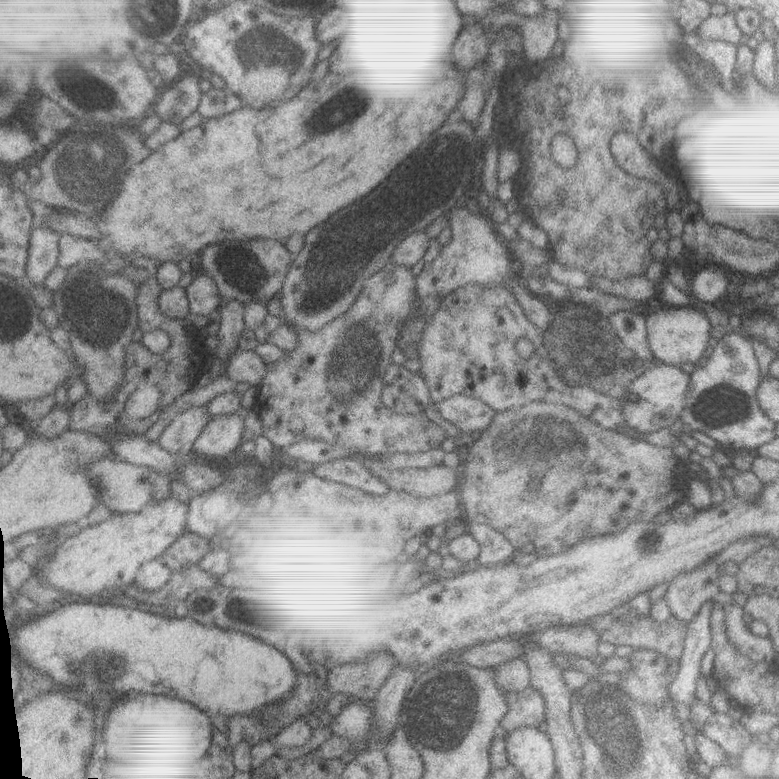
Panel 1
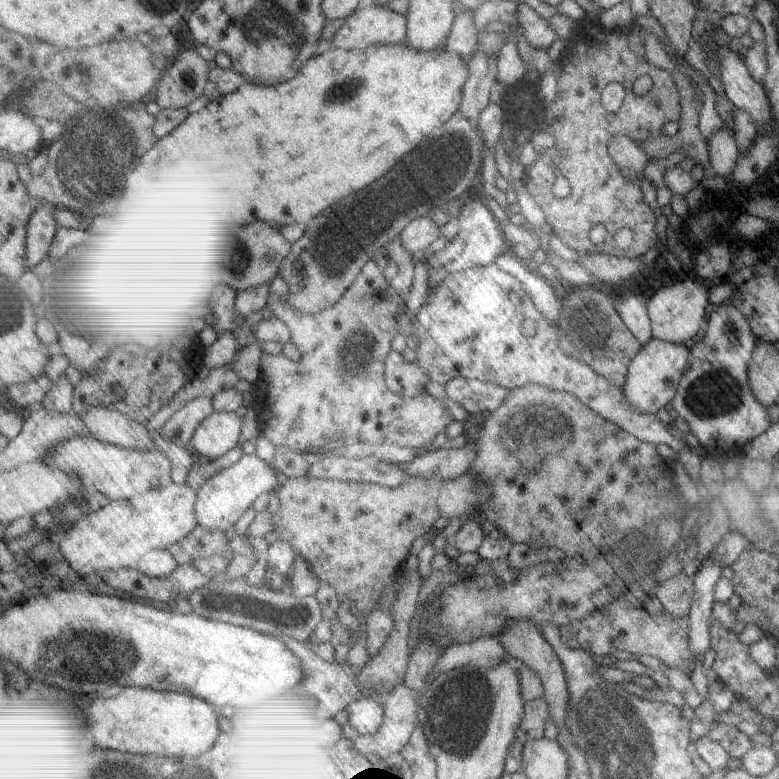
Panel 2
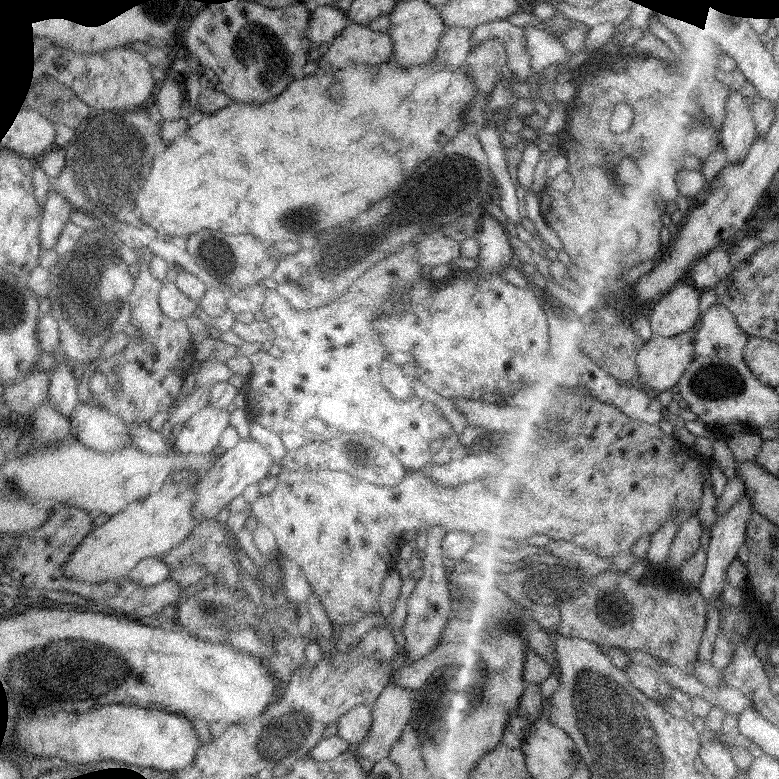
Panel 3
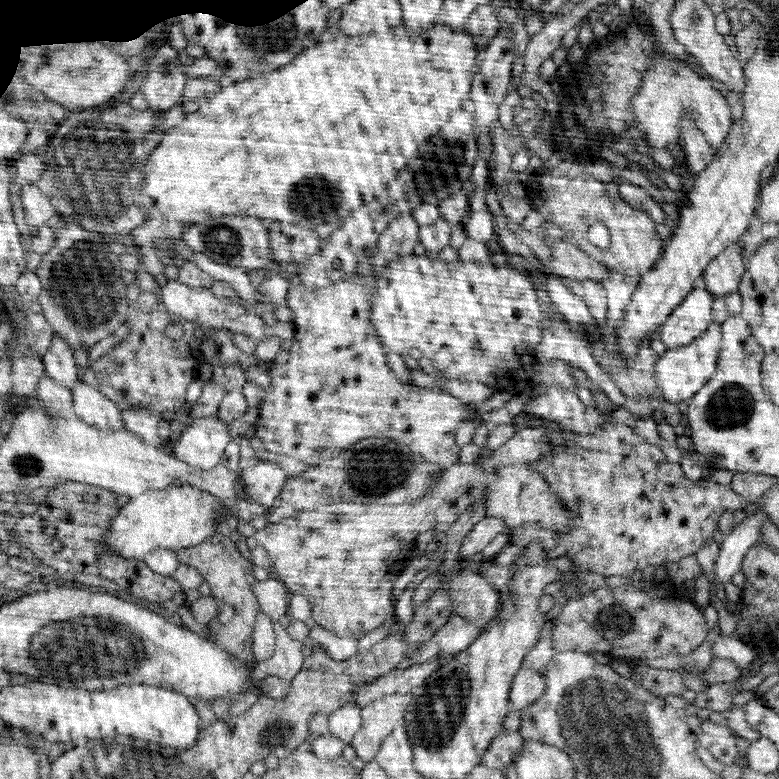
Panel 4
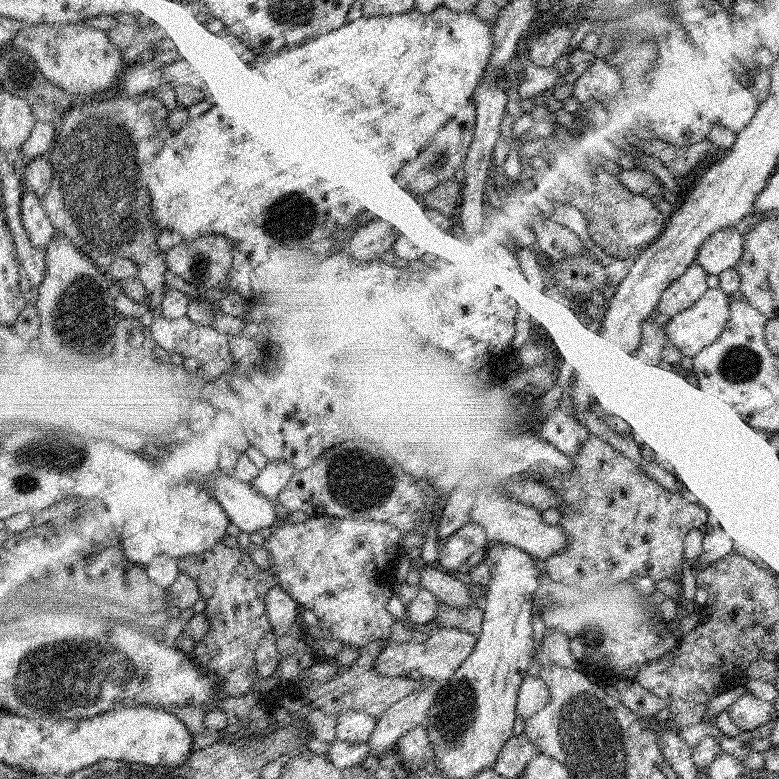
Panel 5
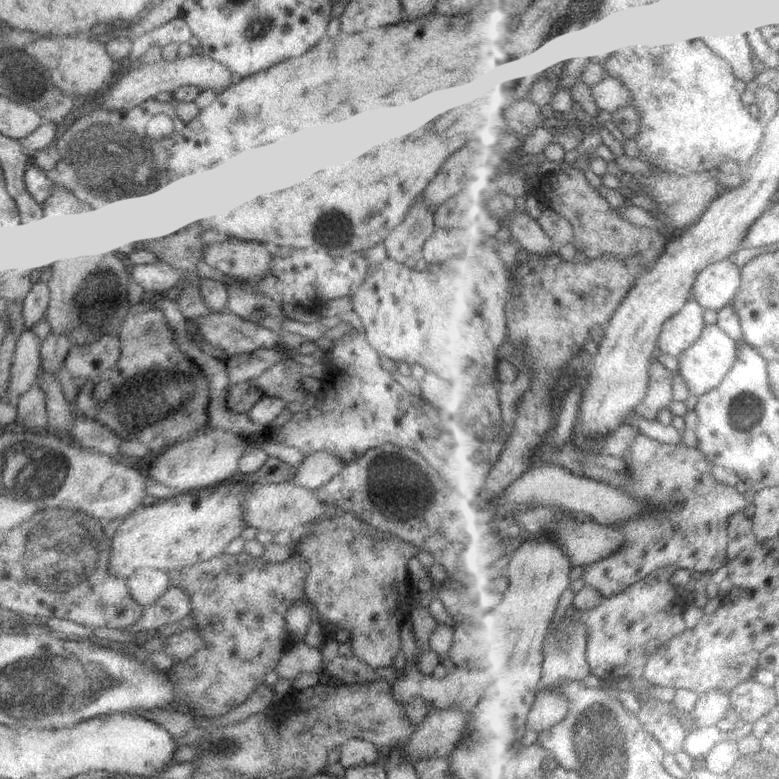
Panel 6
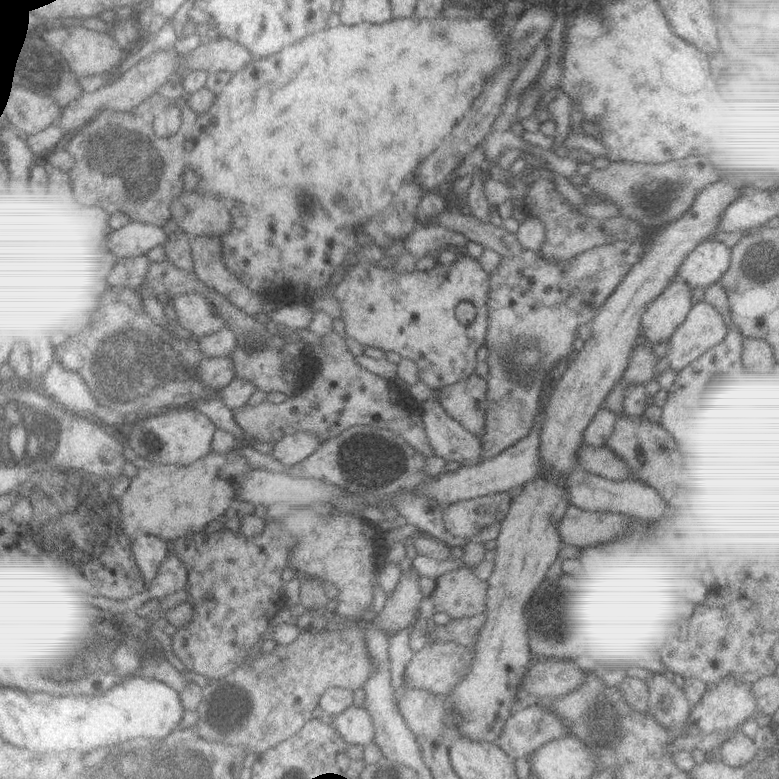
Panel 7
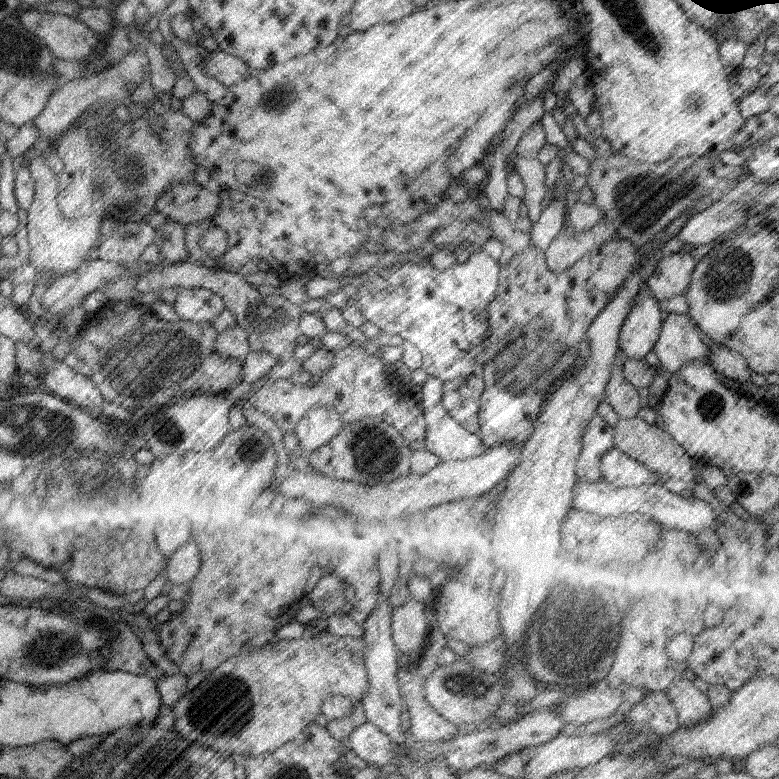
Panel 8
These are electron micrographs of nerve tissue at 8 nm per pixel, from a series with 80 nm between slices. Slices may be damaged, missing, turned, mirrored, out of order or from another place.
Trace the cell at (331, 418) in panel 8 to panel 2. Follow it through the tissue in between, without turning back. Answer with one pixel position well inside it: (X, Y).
(226, 498)

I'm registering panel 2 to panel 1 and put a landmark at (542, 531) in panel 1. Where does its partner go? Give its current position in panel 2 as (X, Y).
(541, 522)

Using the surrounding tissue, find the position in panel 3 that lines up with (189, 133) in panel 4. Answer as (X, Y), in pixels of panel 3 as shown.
(193, 145)

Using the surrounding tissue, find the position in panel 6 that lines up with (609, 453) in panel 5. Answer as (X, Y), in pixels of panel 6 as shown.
(651, 447)

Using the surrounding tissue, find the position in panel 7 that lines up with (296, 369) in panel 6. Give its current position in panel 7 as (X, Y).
(262, 355)

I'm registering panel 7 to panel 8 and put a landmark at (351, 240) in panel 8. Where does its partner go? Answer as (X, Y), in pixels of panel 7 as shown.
(344, 263)

